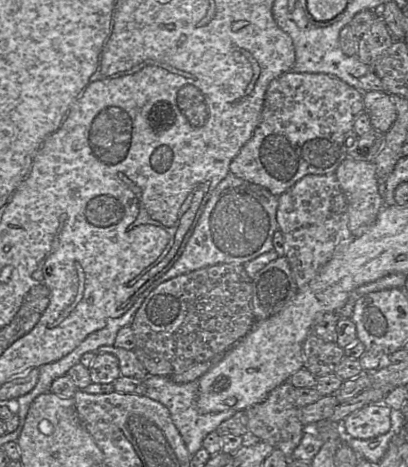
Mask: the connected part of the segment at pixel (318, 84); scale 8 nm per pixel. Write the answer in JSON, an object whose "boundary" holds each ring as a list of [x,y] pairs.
{"boundary":[[[283,73],[269,83],[259,122],[252,137],[230,163],[229,171],[276,196],[283,194],[306,175],[334,173],[347,158],[350,139],[359,137],[354,131],[354,121],[363,111],[363,92],[338,77],[324,73]]]}

